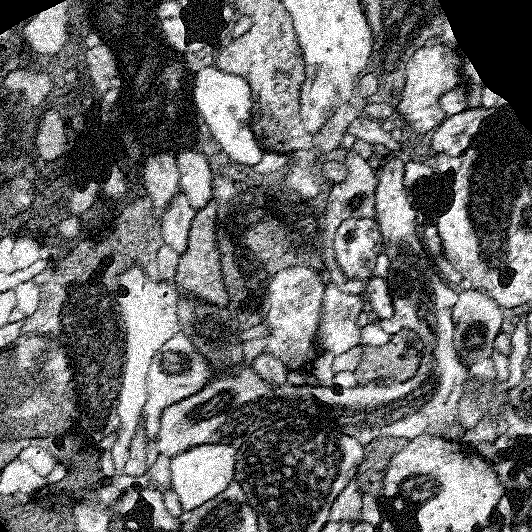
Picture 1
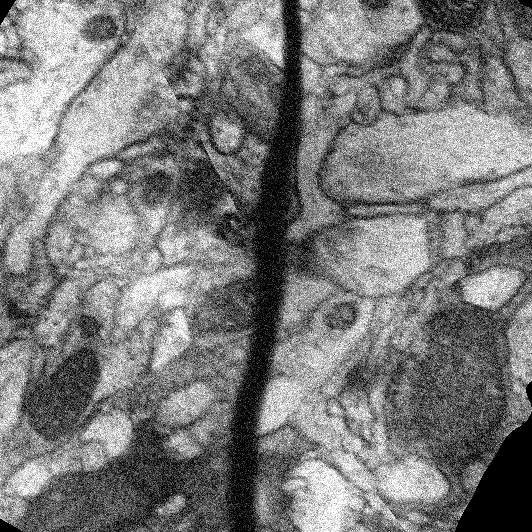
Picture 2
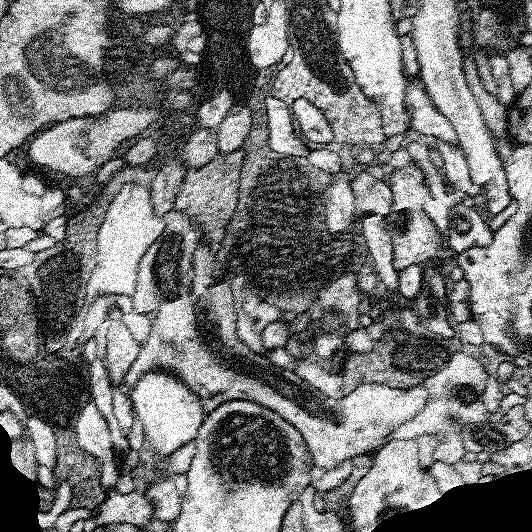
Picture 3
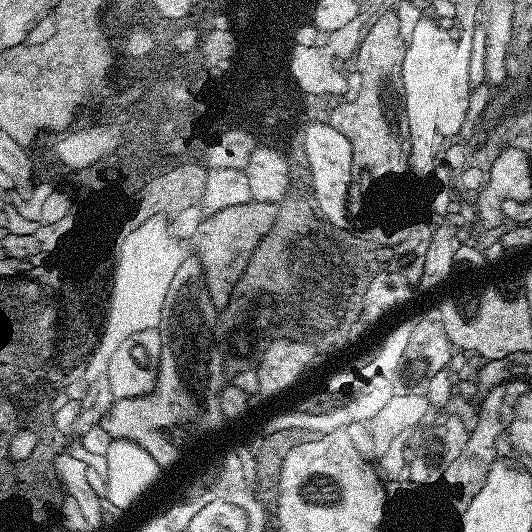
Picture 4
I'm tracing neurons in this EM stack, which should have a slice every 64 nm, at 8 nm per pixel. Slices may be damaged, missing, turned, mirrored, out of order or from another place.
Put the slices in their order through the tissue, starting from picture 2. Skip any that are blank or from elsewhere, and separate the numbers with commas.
2, 3, 4, 1

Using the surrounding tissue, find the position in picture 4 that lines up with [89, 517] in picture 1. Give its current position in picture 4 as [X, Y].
[9, 448]

